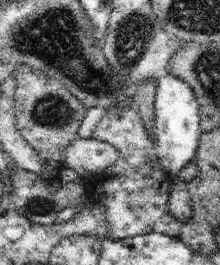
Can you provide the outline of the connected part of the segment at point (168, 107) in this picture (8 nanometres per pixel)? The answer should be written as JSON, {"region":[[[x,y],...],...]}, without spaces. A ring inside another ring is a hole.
{"region":[[[162,71],[157,77],[154,100],[155,150],[161,167],[170,177],[178,176],[195,158],[201,136],[200,122],[200,106],[193,89],[184,80]]]}

